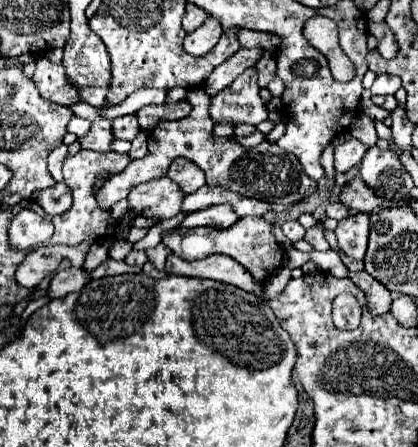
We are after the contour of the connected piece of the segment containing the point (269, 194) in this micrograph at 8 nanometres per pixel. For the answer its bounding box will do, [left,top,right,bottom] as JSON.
[97,88,317,208]

